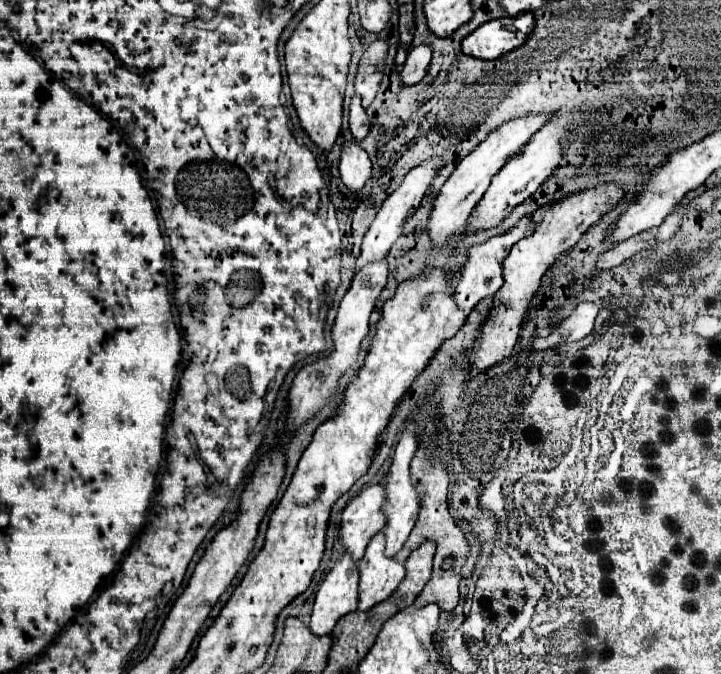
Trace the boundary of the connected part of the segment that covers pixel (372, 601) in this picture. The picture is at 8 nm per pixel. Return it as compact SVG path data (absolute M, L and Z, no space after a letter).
M376 534L366 548L364 558L358 562L358 610L370 610L384 602L404 578L404 564L384 556L384 542L384 534Z

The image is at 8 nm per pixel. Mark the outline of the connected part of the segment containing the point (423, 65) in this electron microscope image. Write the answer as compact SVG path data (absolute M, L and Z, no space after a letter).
M416 46L410 50L408 58L406 58L406 64L404 64L404 70L400 72L400 80L404 86L412 86L416 84L418 80L422 80L428 72L428 66L430 66L430 58L432 58L432 48L430 46Z

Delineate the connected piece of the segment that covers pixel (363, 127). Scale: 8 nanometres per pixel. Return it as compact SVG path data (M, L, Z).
M356 94L352 98L352 104L350 104L350 132L360 142L366 138L368 130L370 130L370 118L366 116L366 112L360 104L360 96Z

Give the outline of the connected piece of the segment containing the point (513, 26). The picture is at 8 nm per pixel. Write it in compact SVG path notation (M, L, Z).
M532 12L490 20L464 38L462 52L480 60L496 60L520 48L530 38L534 24Z

